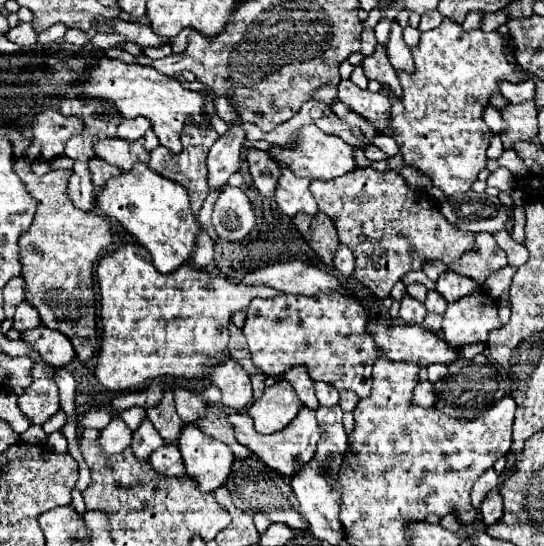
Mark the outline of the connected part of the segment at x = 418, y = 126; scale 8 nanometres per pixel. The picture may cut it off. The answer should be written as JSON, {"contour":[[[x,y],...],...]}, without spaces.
{"contour":[[[448,17],[440,27],[422,31],[420,43],[410,51],[416,69],[414,73],[396,71],[402,83],[402,97],[388,93],[392,109],[386,133],[398,143],[404,163],[428,175],[434,187],[446,195],[470,191],[488,161],[486,149],[492,131],[482,119],[484,109],[490,97],[500,91],[502,81],[524,83],[528,73],[506,55],[506,51],[514,55],[512,39],[506,41],[500,31],[464,31]]]}

